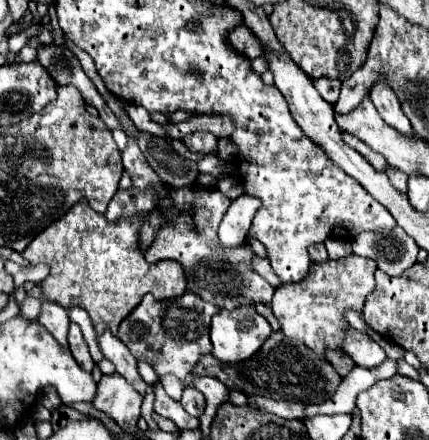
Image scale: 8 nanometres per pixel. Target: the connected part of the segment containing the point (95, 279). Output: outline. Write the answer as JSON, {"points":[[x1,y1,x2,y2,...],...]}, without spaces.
{"points":[[79,200,63,218,35,236,23,250,23,256,31,264,45,262,51,266,51,274,41,282,45,298,63,308,85,308,97,334,101,334,107,324,119,326,121,320,139,306,147,292,157,300,169,300,183,296,187,290,183,268,179,268,175,260,161,260,159,264,147,264,147,260,143,260,139,232,147,218,149,212,143,212,139,216,107,222,107,218,95,212,87,200]]}

